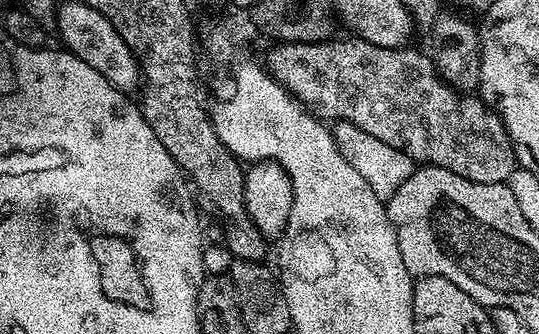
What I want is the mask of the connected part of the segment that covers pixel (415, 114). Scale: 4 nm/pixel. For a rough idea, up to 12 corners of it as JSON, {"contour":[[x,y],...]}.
{"contour":[[278,42],[270,75],[323,122],[468,182],[508,130],[425,51]]}

